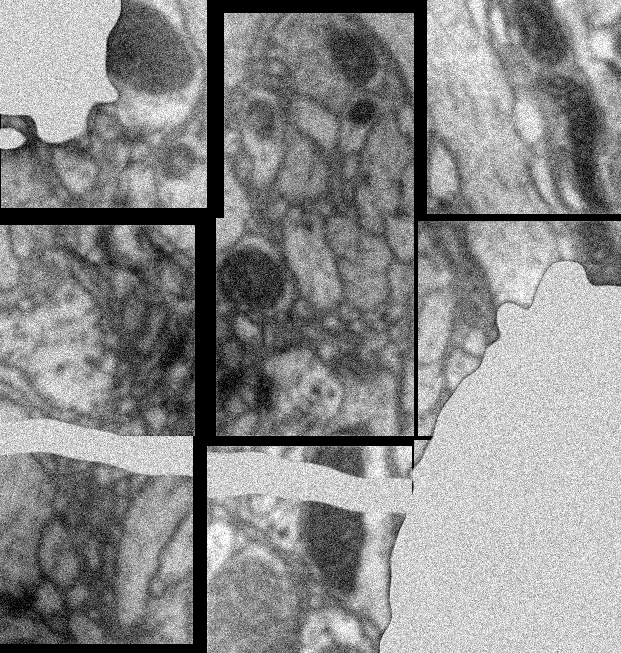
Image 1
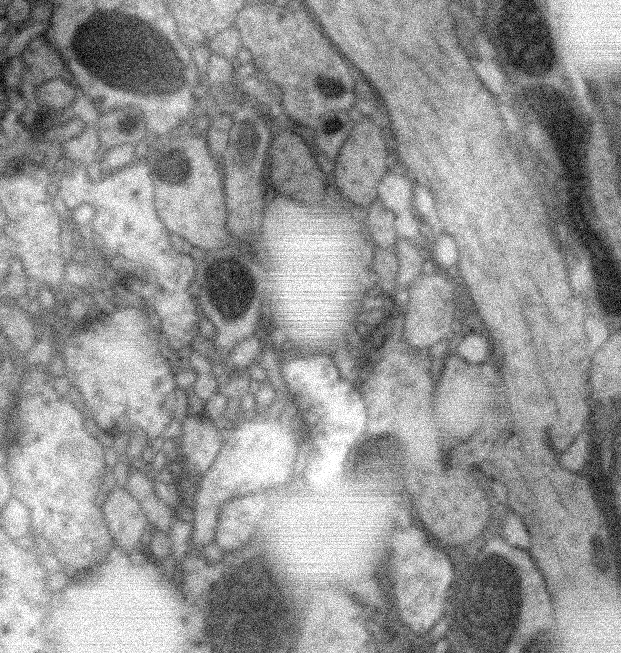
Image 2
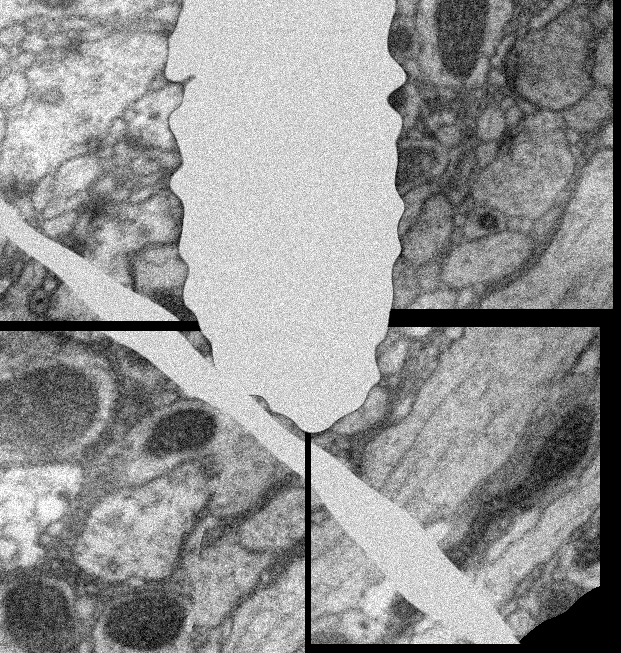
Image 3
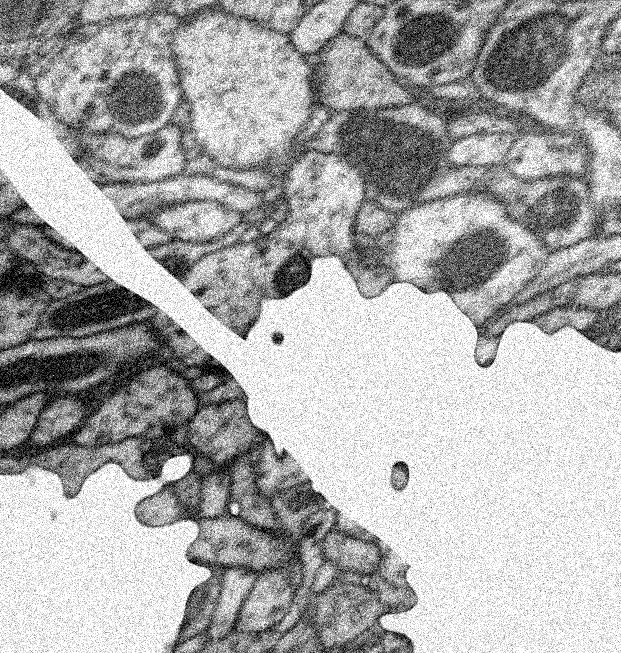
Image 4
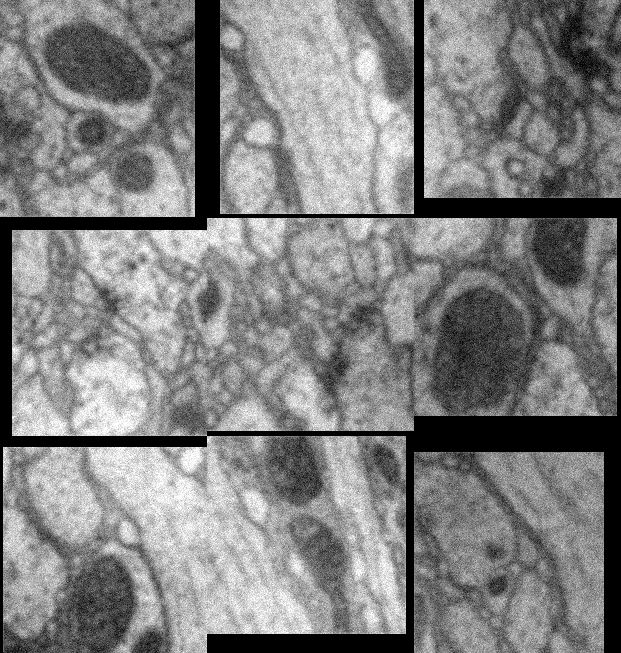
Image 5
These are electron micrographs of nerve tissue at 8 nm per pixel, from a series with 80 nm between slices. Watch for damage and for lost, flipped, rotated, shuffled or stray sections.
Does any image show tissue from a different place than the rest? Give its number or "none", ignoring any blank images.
4

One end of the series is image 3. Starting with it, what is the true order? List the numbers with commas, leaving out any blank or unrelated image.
3, 5, 2, 1

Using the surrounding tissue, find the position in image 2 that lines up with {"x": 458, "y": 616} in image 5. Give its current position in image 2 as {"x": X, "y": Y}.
{"x": 289, "y": 157}

